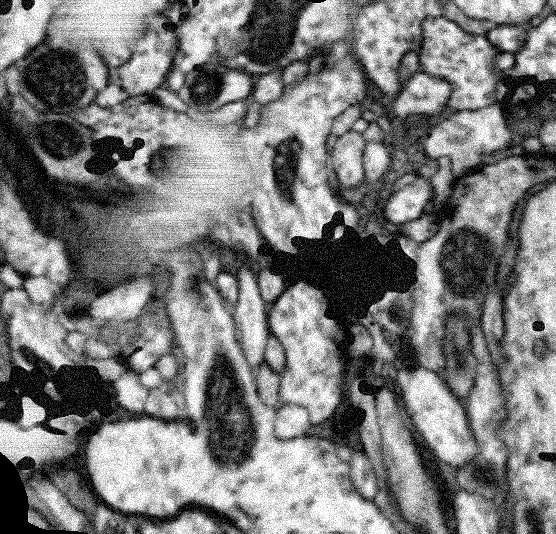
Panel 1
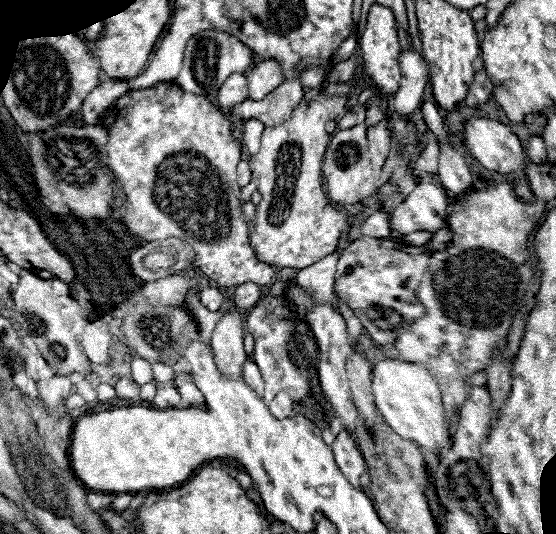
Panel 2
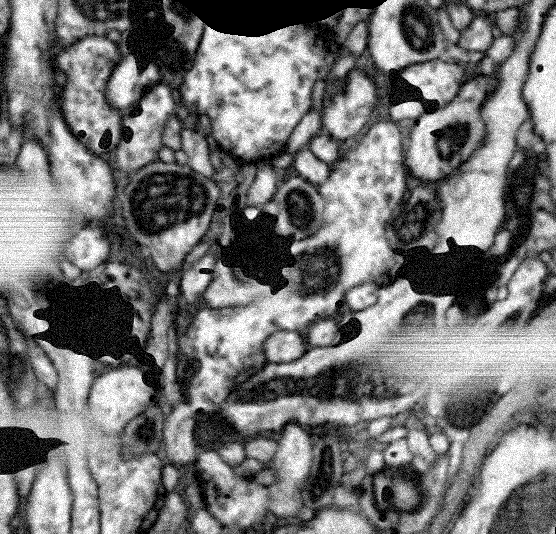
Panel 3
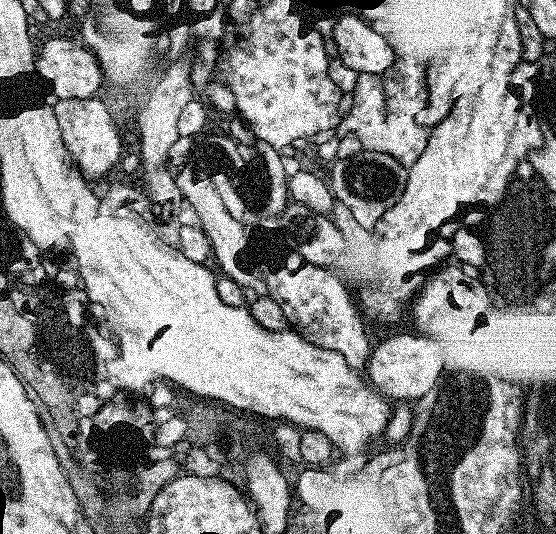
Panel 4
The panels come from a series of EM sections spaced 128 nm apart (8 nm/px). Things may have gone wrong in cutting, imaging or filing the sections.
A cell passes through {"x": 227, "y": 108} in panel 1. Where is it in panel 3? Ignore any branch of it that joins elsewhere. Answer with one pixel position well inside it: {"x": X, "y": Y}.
{"x": 326, "y": 150}

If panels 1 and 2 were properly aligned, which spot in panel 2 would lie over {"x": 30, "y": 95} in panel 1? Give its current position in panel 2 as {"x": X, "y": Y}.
{"x": 12, "y": 97}

